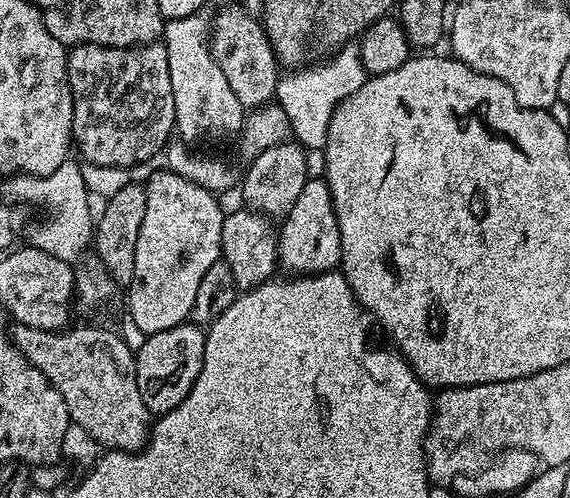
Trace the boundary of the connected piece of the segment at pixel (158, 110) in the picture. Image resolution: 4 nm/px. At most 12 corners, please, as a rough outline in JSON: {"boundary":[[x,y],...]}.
{"boundary":[[164,42],[68,52],[72,142],[97,167],[164,152]]}

